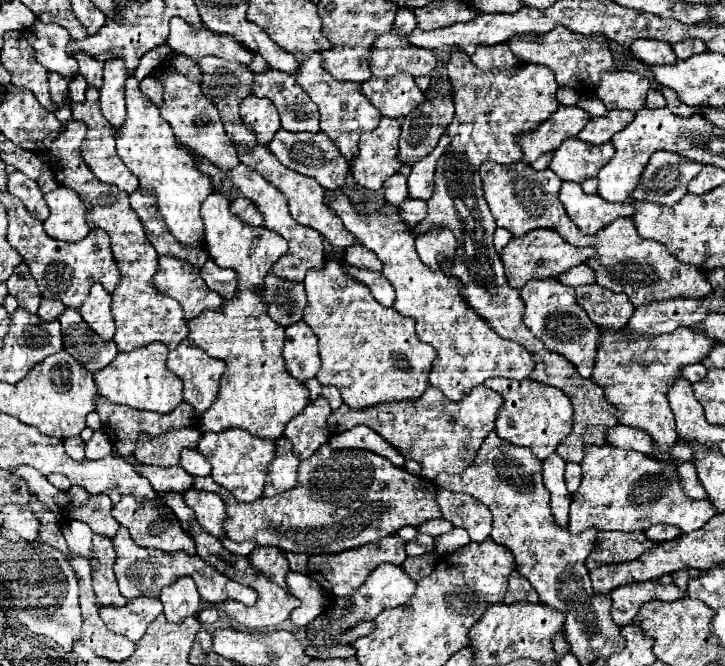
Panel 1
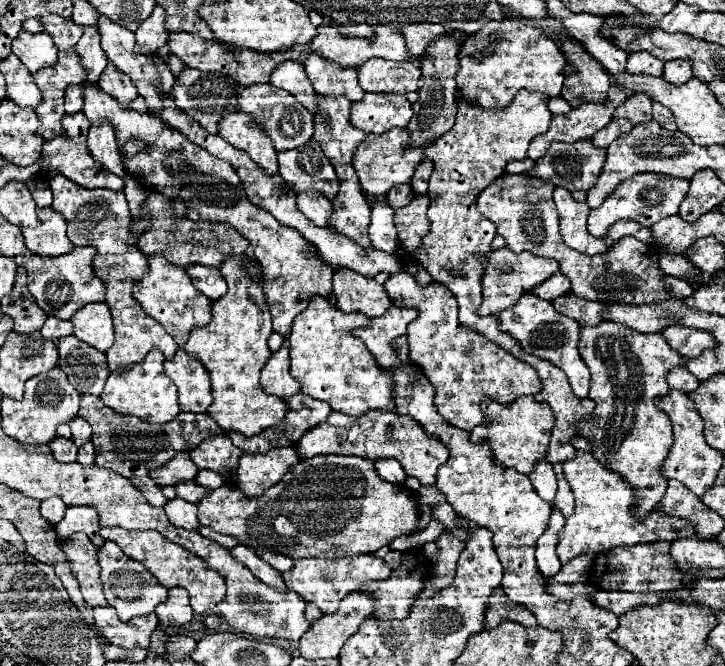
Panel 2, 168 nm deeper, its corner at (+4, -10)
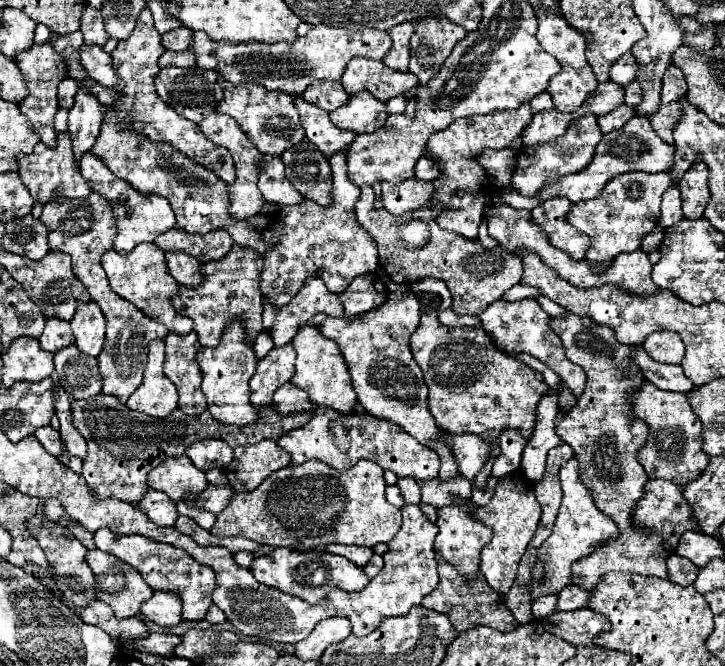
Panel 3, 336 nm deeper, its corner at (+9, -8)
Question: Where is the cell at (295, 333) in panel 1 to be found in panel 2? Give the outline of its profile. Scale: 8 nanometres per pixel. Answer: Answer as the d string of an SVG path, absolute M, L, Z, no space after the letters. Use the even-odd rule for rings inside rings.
M282 344L278 352L272 352L268 364L264 366L260 386L264 392L272 396L280 396L280 398L288 398L300 392L298 390L300 386L290 376L290 350L286 344Z

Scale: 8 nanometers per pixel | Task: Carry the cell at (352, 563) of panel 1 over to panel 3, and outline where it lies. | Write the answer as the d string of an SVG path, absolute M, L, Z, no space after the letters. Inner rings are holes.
M271 548L271 554L253 560L251 572L261 584L273 586L273 588L287 592L291 596L297 596L309 604L319 604L327 596L327 590L331 590L331 588L341 588L345 592L357 592L357 590L363 590L371 582L369 576L365 574L363 566L349 562L343 556L319 552L319 550L293 552L287 548Z

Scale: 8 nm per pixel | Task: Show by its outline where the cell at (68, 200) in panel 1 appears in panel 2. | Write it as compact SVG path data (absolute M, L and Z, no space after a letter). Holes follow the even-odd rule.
M38 208L38 220L38 228L22 228L22 238L30 252L52 258L72 250L64 218L58 212L52 212L52 208Z

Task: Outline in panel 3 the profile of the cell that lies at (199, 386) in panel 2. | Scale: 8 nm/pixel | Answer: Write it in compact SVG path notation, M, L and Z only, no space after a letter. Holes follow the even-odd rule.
M169 332L165 338L165 376L175 384L179 392L179 408L189 416L199 416L207 410L201 392L203 374L195 362L195 350L199 350L195 332L189 332L187 336Z

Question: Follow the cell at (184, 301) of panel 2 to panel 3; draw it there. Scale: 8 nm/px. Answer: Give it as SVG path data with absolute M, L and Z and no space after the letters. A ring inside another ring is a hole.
M141 242L139 246L135 246L133 252L121 256L115 250L109 250L107 254L103 254L103 270L107 272L107 278L111 282L111 288L125 300L129 300L131 304L135 304L143 314L147 314L149 318L165 324L171 332L175 334L189 334L193 330L193 322L187 316L181 316L173 306L171 306L171 298L175 296L175 290L179 290L181 284L175 284L175 278L171 278L169 270L167 270L167 260L165 260L165 252L161 248L157 248L153 242Z

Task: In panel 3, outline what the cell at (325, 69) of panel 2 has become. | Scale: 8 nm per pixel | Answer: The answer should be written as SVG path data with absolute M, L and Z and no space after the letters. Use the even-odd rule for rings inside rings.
M317 80L303 92L303 98L311 104L317 104L319 108L331 112L339 106L345 106L349 102L349 94L343 90L341 82L331 80Z

